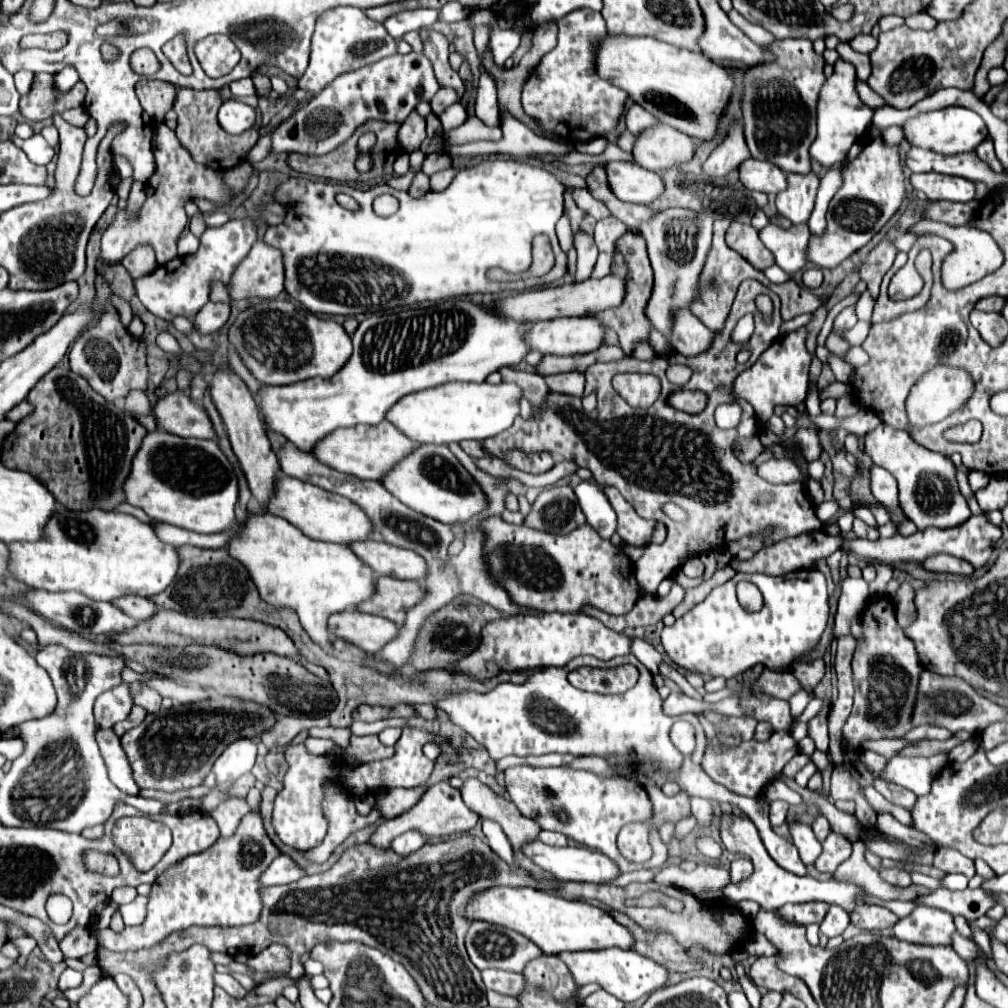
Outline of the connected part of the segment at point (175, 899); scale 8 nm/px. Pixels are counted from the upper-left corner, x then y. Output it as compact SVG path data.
M248 814L234 836L218 838L208 850L188 856L172 866L152 884L148 916L144 924L114 932L110 928L96 930L98 942L108 950L140 950L154 946L174 930L190 926L242 926L258 920L262 902L258 898L258 874L278 856L278 848L264 832L260 814Z

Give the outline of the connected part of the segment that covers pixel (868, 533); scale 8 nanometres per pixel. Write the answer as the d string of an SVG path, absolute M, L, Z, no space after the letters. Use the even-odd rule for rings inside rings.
M854 520L852 532L854 532L858 538L878 538L878 530L872 528L872 526L868 526L868 524L864 524L862 520Z

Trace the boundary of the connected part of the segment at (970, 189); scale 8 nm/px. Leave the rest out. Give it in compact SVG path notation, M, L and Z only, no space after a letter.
M936 172L912 174L910 184L914 190L920 190L928 200L952 200L952 202L970 202L974 200L974 184L966 178L946 176Z

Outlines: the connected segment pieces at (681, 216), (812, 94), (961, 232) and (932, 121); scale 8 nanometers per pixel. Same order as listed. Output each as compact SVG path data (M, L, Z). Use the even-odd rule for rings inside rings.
M666 208L658 210L650 220L642 222L642 236L648 244L648 256L654 270L654 290L644 308L650 324L662 334L670 332L670 312L672 308L688 308L698 296L698 274L702 272L706 254L712 242L714 220L708 214L700 214L688 208Z
M776 40L766 46L776 58L774 62L764 62L750 66L744 74L744 94L742 94L742 118L744 118L744 136L750 148L752 158L768 160L784 172L806 174L810 172L810 154L808 148L816 138L816 100L822 88L824 78L824 58L814 52L810 40Z
M920 220L916 222L908 234L922 234L922 232L934 232L942 238L946 238L948 242L952 242L952 252L944 258L942 262L942 284L948 290L960 290L980 278L984 278L986 274L998 270L1004 262L1002 250L998 248L998 244L994 242L994 238L990 234L984 234L978 228L972 228L970 224L964 226L946 226L944 222L930 222L930 220Z
M946 106L942 110L920 112L918 116L906 120L902 124L902 130L904 130L904 140L910 146L924 148L924 150L934 150L934 152L946 154L946 156L962 154L962 152L972 152L988 136L984 120L976 112L966 110L962 106Z

